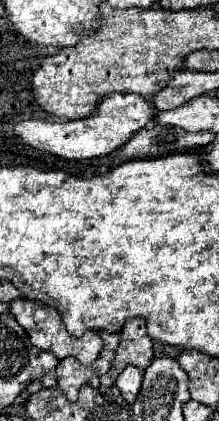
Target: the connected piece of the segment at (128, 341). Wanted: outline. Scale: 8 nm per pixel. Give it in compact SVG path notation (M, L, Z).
M128 318L120 332L120 344L114 352L112 368L108 374L100 376L100 392L106 392L118 378L118 374L126 366L136 366L138 370L146 370L152 362L152 340L146 334L144 318Z

